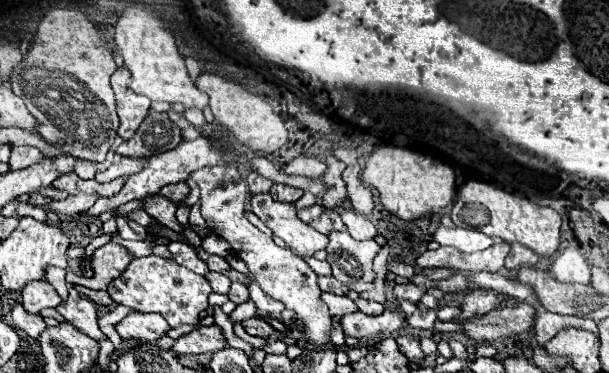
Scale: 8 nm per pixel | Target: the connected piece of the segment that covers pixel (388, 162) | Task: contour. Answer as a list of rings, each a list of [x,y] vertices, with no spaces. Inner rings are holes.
[[[378,148],[372,152],[372,156],[366,160],[366,168],[362,170],[362,180],[376,188],[380,194],[382,206],[398,216],[400,220],[418,220],[424,214],[438,212],[446,206],[450,206],[456,198],[456,174],[454,170],[438,160],[432,160],[430,156],[424,156],[420,152],[412,152],[406,148]]]

